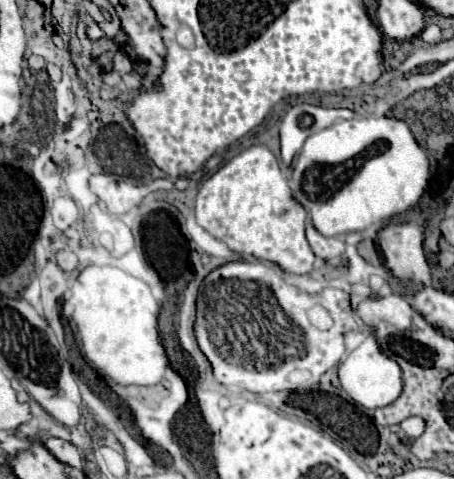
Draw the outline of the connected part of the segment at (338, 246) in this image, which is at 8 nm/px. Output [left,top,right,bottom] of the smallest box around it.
[307,219,345,261]

